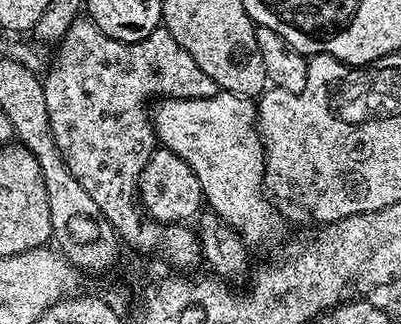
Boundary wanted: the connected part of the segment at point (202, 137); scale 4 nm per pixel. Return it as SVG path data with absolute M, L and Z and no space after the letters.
M220 90L212 97L203 99L162 99L153 108L152 122L157 142L172 153L176 153L196 173L202 186L203 200L209 210L222 218L245 244L268 242L270 230L278 223L278 215L274 212L275 204L264 190L266 154L262 148L262 138L258 136L258 112L255 100Z

